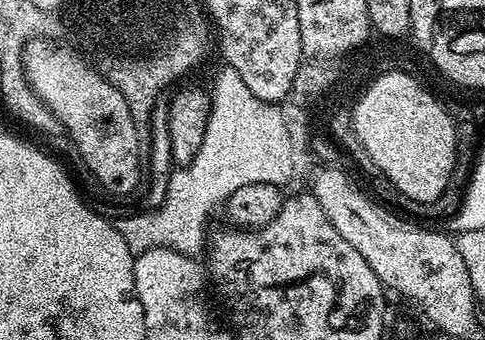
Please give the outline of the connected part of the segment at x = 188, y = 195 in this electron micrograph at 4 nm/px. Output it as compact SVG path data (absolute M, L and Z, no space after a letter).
M223 65L220 68L215 75L215 88L211 87L209 91L211 112L204 141L201 142L196 157L182 169L172 170L167 192L159 207L143 209L140 215L127 215L124 219L114 220L115 228L121 233L121 237L125 237L125 245L129 245L132 253L148 251L154 247L171 247L174 251L180 251L182 255L194 256L204 250L205 240L209 235L207 218L214 213L215 207L222 208L236 189L258 183L282 188L283 183L292 182L297 156L295 147L291 144L291 131L279 112L280 108L276 104L253 97L249 85L241 81L241 77L232 67Z

